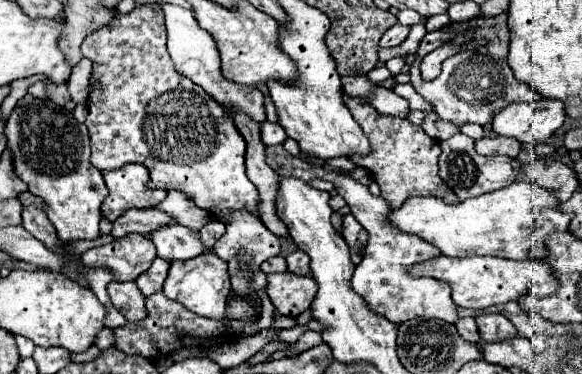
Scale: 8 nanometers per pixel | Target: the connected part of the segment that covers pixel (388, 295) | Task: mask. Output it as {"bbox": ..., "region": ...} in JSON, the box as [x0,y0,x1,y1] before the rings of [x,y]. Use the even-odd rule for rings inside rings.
{"bbox":[265,145,461,325],"region":[[[275,145],[273,151],[267,151],[265,161],[273,167],[273,171],[277,175],[293,175],[293,177],[305,179],[305,181],[311,181],[311,179],[331,181],[335,185],[335,191],[347,201],[351,215],[369,233],[363,261],[355,267],[351,283],[353,283],[353,291],[357,291],[375,313],[385,315],[391,323],[397,323],[397,325],[405,323],[409,319],[415,319],[415,317],[443,319],[447,323],[455,323],[457,319],[461,319],[457,313],[457,305],[451,299],[451,289],[445,283],[435,281],[435,279],[413,279],[411,275],[407,275],[407,269],[413,263],[437,257],[441,253],[437,249],[433,249],[433,245],[429,245],[427,241],[421,241],[415,235],[405,235],[399,229],[387,225],[387,215],[391,213],[391,207],[383,197],[373,197],[365,185],[357,183],[355,179],[351,179],[347,175],[331,173],[319,165],[311,165],[303,159],[293,157],[291,153],[287,153],[283,149],[283,145]]]}

